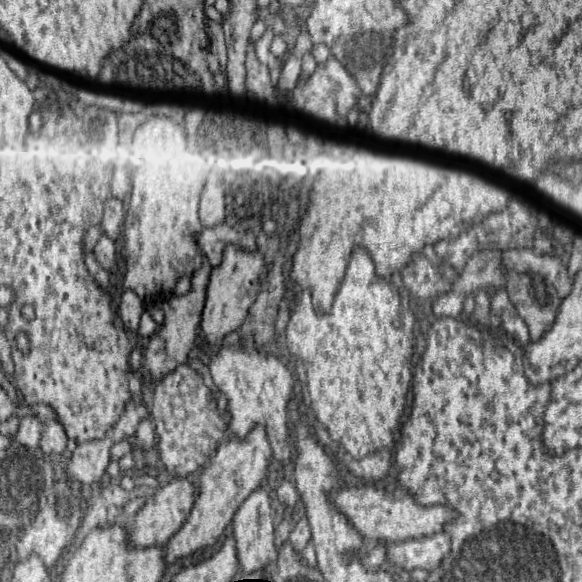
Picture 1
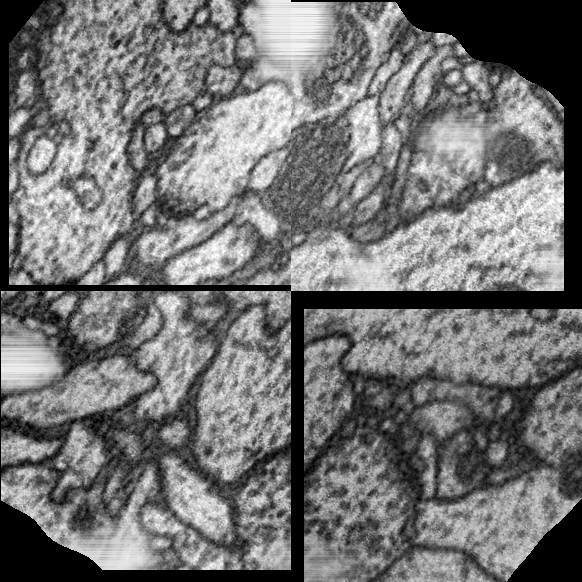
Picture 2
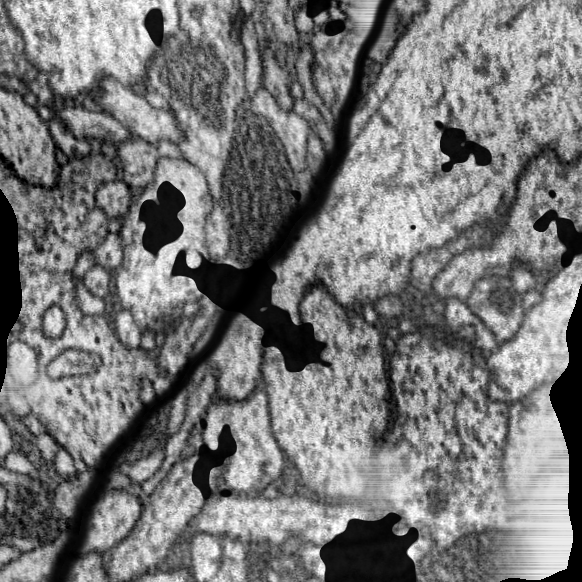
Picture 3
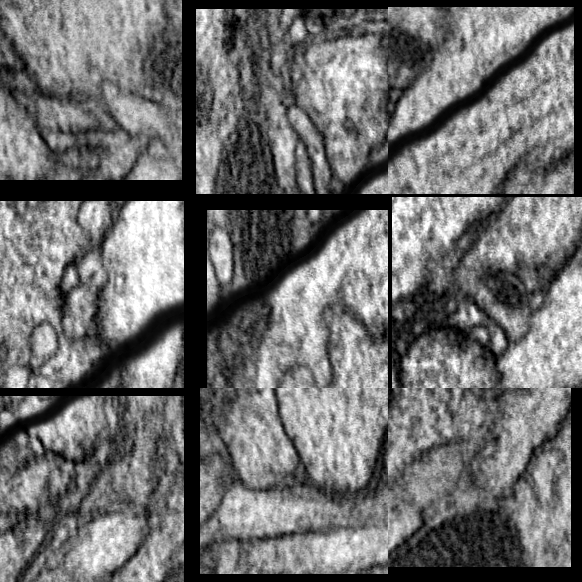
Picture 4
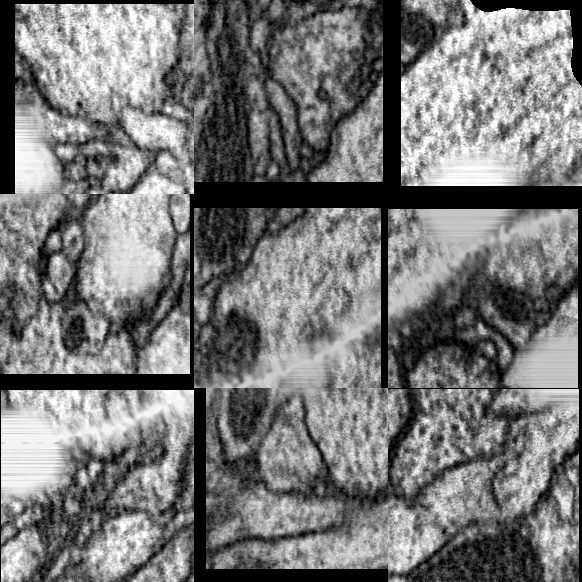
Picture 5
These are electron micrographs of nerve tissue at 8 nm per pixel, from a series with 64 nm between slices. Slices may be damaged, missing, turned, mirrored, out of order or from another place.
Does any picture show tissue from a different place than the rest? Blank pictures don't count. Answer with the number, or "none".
none

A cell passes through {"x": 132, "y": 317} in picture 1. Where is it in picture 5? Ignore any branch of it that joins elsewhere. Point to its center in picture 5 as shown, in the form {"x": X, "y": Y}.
{"x": 85, "y": 333}

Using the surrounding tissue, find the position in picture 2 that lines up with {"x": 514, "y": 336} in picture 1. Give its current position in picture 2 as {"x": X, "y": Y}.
{"x": 422, "y": 487}

